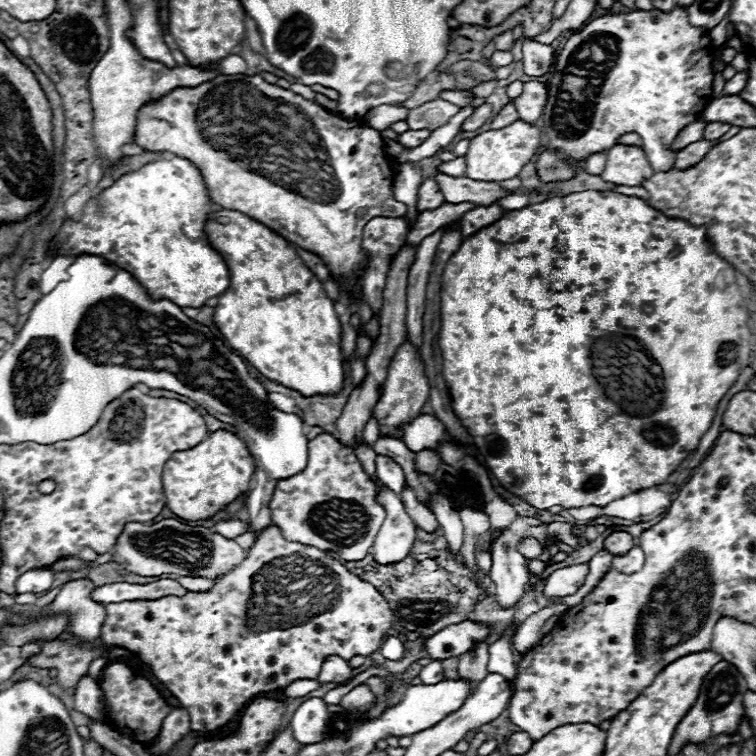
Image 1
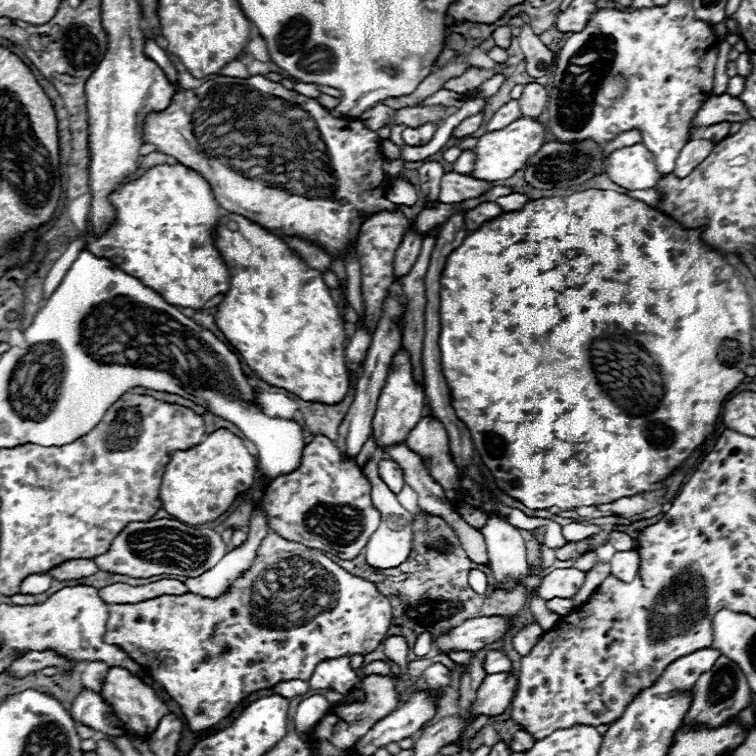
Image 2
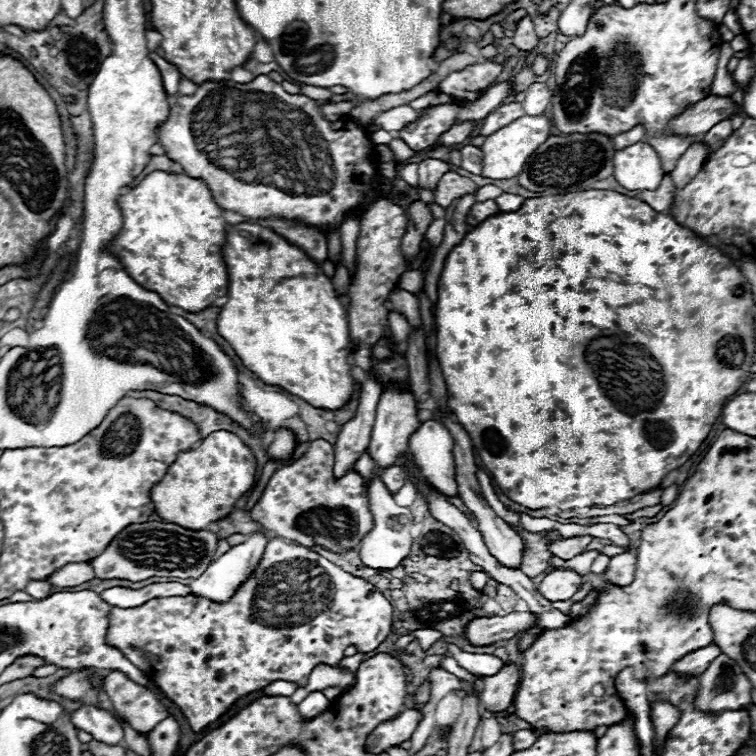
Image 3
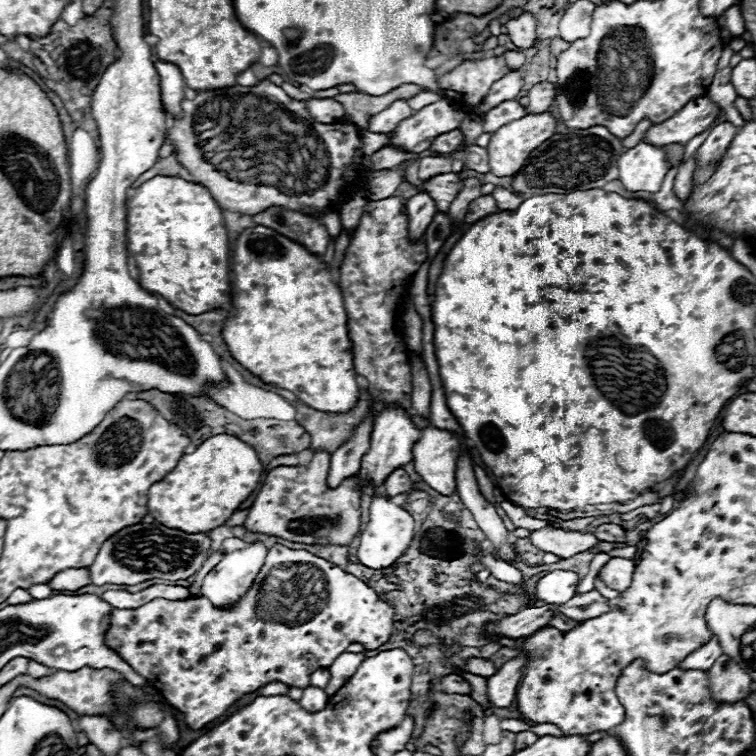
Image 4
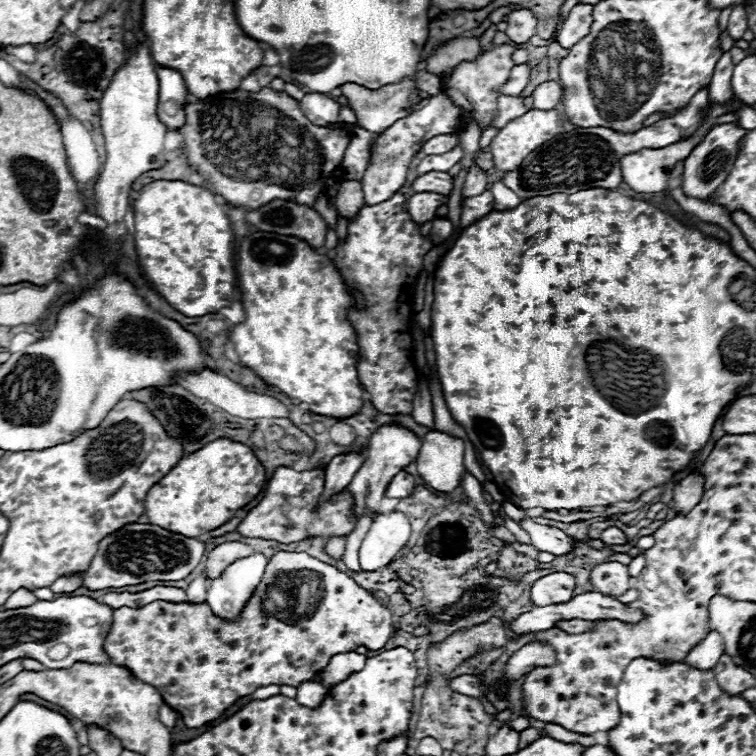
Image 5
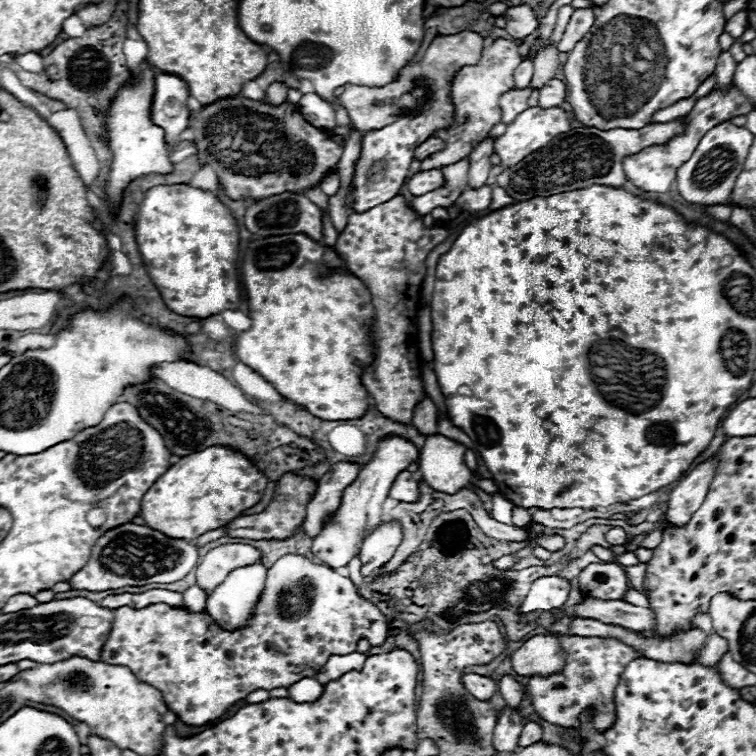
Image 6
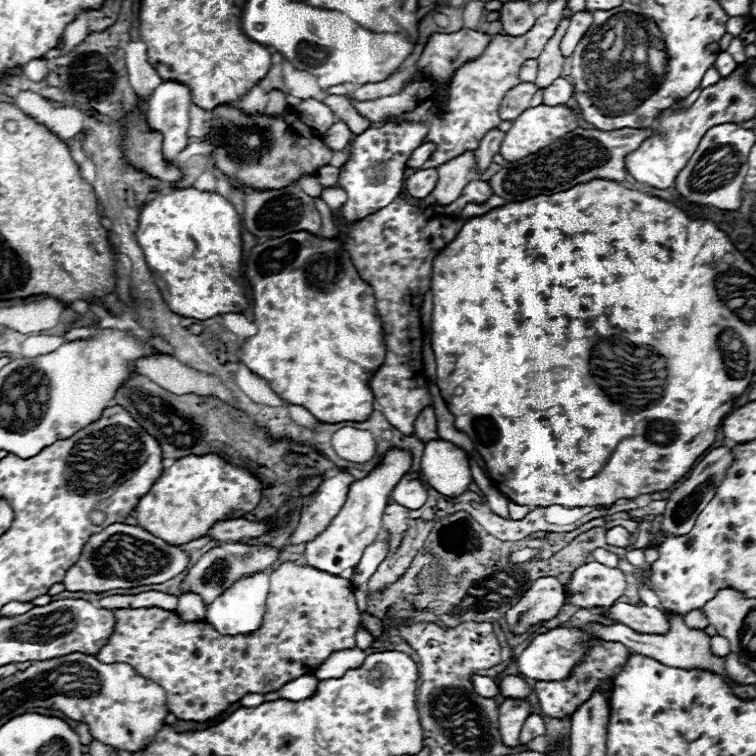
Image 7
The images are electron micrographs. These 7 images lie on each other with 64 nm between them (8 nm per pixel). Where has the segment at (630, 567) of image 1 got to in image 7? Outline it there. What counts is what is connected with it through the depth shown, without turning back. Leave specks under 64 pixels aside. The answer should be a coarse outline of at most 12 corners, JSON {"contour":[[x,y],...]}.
{"contour":[[588,562],[574,570],[570,600],[612,606],[626,590],[620,568]]}

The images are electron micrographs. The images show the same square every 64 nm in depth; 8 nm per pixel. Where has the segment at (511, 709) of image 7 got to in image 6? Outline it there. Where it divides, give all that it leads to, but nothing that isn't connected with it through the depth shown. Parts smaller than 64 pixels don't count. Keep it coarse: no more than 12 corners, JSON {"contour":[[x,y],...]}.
{"contour":[[502,710],[494,728],[496,752],[518,750],[522,716]]}

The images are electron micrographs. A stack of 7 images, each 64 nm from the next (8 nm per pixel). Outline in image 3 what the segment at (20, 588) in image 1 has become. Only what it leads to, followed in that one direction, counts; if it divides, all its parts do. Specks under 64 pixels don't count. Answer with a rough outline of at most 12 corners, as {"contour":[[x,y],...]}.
{"contour":[[48,580],[28,582],[24,592],[32,598],[46,598],[50,594]]}

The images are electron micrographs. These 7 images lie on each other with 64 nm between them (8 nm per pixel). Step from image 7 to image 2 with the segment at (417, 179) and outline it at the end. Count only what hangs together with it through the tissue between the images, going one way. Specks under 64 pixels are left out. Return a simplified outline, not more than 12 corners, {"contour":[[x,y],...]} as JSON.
{"contour":[[446,172],[440,202],[456,204],[480,198],[492,184],[468,174]]}

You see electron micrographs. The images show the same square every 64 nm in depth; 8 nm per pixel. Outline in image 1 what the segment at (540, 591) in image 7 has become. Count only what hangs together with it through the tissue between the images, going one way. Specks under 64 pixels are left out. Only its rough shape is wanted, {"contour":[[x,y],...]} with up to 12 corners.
{"contour":[[588,564],[552,572],[548,598],[574,594],[584,584]]}

